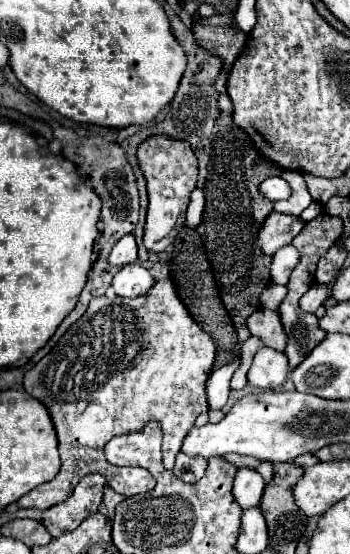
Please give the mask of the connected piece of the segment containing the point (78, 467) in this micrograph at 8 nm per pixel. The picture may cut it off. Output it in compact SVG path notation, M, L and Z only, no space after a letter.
M165 276L153 284L149 292L137 298L121 298L115 296L113 300L107 296L93 298L87 312L61 336L57 346L45 354L23 378L25 392L37 398L49 412L57 440L59 440L59 454L61 454L61 470L59 474L29 494L25 494L17 504L21 508L49 508L59 504L71 496L73 488L79 484L83 476L89 472L99 472L107 476L107 484L121 492L123 496L145 494L155 488L155 478L149 470L143 468L119 468L105 460L103 448L105 444L121 434L143 428L149 420L159 420L163 426L163 462L165 468L173 470L175 454L181 450L181 444L189 430L195 424L195 418L201 412L207 412L207 396L205 396L205 382L209 378L211 366L215 360L215 344L209 334L191 318L189 310L181 302L171 276Z

